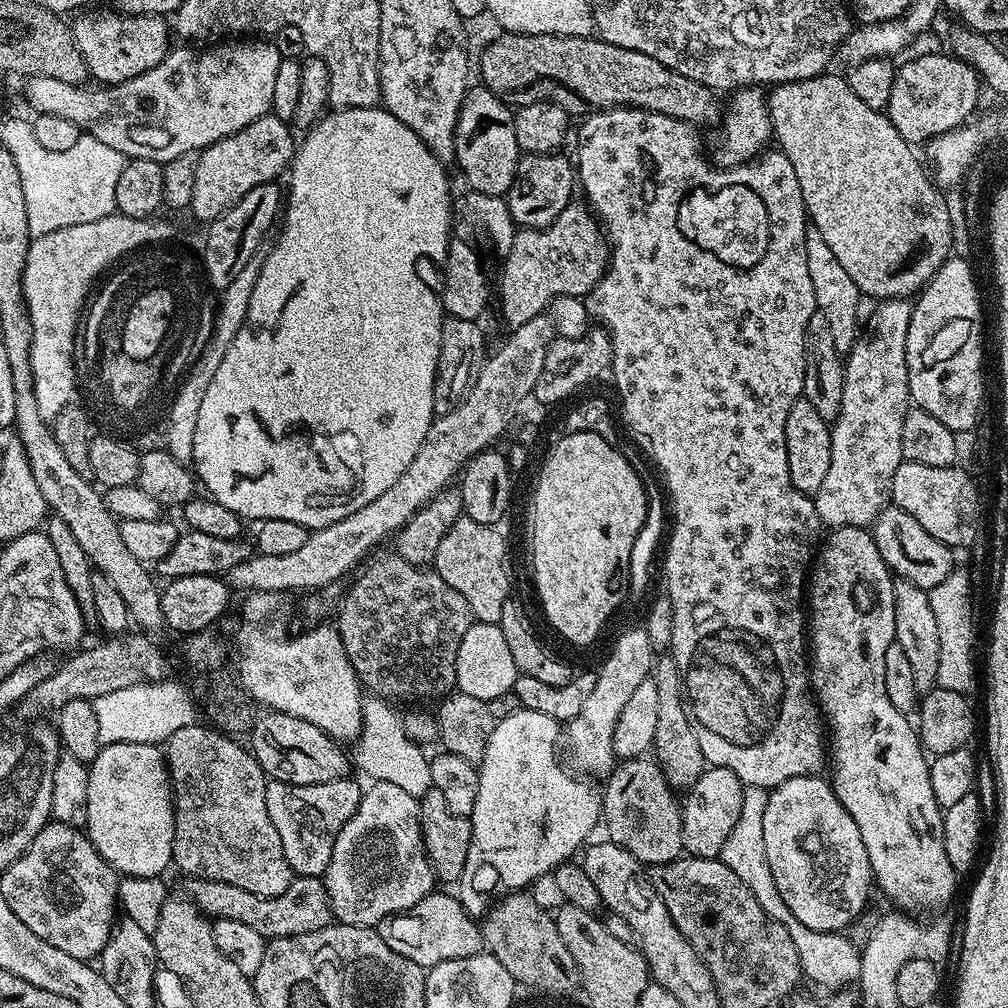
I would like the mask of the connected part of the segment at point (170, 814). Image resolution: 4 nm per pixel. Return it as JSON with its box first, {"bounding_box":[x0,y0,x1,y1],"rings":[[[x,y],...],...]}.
{"bounding_box":[86,744,176,877],"rings":[[[106,744],[88,764],[86,835],[121,877],[163,877],[172,864],[176,810],[164,753],[155,744]]]}

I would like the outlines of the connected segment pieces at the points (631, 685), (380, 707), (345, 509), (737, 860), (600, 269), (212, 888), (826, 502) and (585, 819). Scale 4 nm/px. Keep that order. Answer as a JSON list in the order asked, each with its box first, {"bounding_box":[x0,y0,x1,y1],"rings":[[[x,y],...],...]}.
[{"bounding_box":[566,626,654,778],"rings":[[[636,626],[617,638],[612,653],[605,658],[604,665],[596,672],[594,691],[590,693],[590,698],[586,698],[582,710],[578,710],[575,718],[566,724],[568,752],[572,755],[573,762],[581,768],[577,768],[581,773],[592,778],[604,778],[612,771],[618,760],[612,745],[618,714],[622,714],[626,702],[630,702],[634,690],[638,690],[638,686],[642,686],[642,682],[649,679],[653,667],[654,653],[650,638],[645,634],[643,627]]]},{"bounding_box":[354,695,433,798],"rings":[[[374,695],[365,699],[362,706],[364,725],[354,741],[354,764],[369,776],[369,781],[394,782],[394,786],[406,790],[406,794],[419,798],[426,794],[426,790],[433,788],[430,760],[427,755],[424,757],[425,749],[406,734],[401,713],[396,712],[399,711],[386,700],[379,700]]]},{"bounding_box":[193,106,454,530],"rings":[[[377,106],[375,108],[332,110],[315,121],[303,133],[303,136],[304,141],[301,144],[299,141],[295,145],[290,167],[286,172],[288,188],[286,184],[286,207],[283,209],[282,223],[279,225],[279,228],[281,227],[280,237],[277,238],[276,245],[269,250],[268,257],[266,255],[263,257],[258,280],[254,282],[254,290],[250,294],[250,306],[246,310],[242,330],[238,330],[238,334],[234,334],[234,342],[230,342],[230,350],[226,350],[222,362],[218,362],[218,370],[215,371],[214,378],[211,379],[206,388],[202,397],[202,404],[198,406],[197,426],[194,427],[193,461],[195,475],[198,477],[199,483],[200,480],[204,483],[205,489],[203,488],[203,491],[211,499],[222,502],[222,506],[226,506],[226,510],[234,510],[234,514],[238,514],[245,521],[259,522],[270,518],[287,518],[289,522],[298,522],[310,530],[315,530],[317,528],[329,528],[334,522],[362,510],[362,506],[370,506],[370,502],[374,502],[374,498],[378,498],[378,494],[386,494],[386,490],[390,490],[390,486],[394,486],[394,481],[402,475],[402,470],[406,470],[406,466],[410,466],[414,454],[418,454],[418,446],[422,446],[422,438],[426,438],[426,430],[430,430],[434,419],[432,410],[434,406],[434,378],[436,377],[438,350],[442,342],[442,326],[446,319],[446,313],[440,305],[437,289],[426,286],[426,282],[422,282],[422,278],[416,272],[416,264],[425,258],[437,262],[443,261],[444,257],[448,255],[448,241],[453,239],[454,232],[452,232],[452,188],[448,185],[448,176],[444,173],[447,172],[445,167],[422,140],[408,126],[398,122],[398,118],[394,118],[394,114],[390,114],[387,108]]]},{"bounding_box":[719,787,861,990],"rings":[[[745,787],[742,794],[742,812],[738,814],[738,822],[734,830],[730,830],[730,838],[726,838],[726,846],[722,846],[719,860],[754,894],[758,906],[772,920],[777,920],[790,934],[794,941],[794,950],[798,950],[800,970],[805,981],[813,980],[820,988],[829,990],[847,989],[855,985],[860,978],[860,954],[861,949],[852,940],[844,937],[843,931],[819,932],[810,930],[810,926],[802,926],[794,914],[782,902],[778,890],[774,886],[774,878],[770,874],[770,866],[766,862],[766,850],[762,846],[762,818],[766,815],[766,802],[768,801],[769,789]]]},{"bounding_box":[500,202,610,326],"rings":[[[573,202],[568,205],[566,210],[562,210],[562,214],[558,214],[558,218],[554,218],[554,222],[550,222],[550,226],[545,228],[520,228],[515,233],[513,241],[510,245],[510,250],[502,258],[504,264],[500,268],[500,312],[504,315],[504,320],[508,323],[508,326],[521,324],[522,322],[530,322],[530,318],[541,315],[547,309],[548,305],[551,304],[554,298],[559,296],[574,296],[577,298],[583,298],[591,292],[592,287],[600,281],[604,276],[604,271],[608,268],[608,258],[610,255],[610,245],[602,235],[602,225],[595,215],[583,203]]]},{"bounding_box":[183,876,334,941],"rings":[[[296,876],[288,889],[277,896],[250,894],[250,890],[241,890],[238,886],[213,880],[188,878],[183,882],[187,899],[205,916],[218,920],[234,918],[234,922],[246,922],[246,926],[252,927],[257,934],[262,934],[265,941],[310,934],[310,930],[322,930],[334,920],[323,879],[319,876]]]},{"bounding_box":[814,298,913,529],"rings":[[[893,298],[877,303],[870,321],[872,333],[869,336],[861,335],[844,360],[842,410],[831,425],[830,470],[826,473],[822,486],[818,486],[814,497],[820,523],[829,529],[842,526],[868,528],[889,503],[894,470],[898,470],[904,460],[902,422],[910,407],[906,334],[912,330],[912,306],[913,301],[908,298]]]},{"bounding_box":[458,709,602,918],"rings":[[[518,709],[514,714],[510,714],[510,718],[502,718],[496,721],[494,730],[490,734],[490,742],[486,746],[486,754],[480,759],[478,771],[480,773],[480,781],[478,782],[478,802],[474,802],[474,810],[470,817],[472,821],[472,841],[470,842],[470,854],[466,854],[466,866],[462,869],[462,874],[458,881],[458,899],[460,905],[468,911],[468,915],[473,918],[480,918],[487,913],[488,909],[496,903],[497,899],[507,896],[509,892],[519,892],[527,889],[528,884],[535,882],[539,876],[547,877],[555,872],[559,864],[571,861],[572,856],[581,851],[589,843],[591,834],[602,820],[602,792],[599,787],[595,788],[591,779],[585,778],[583,775],[575,774],[571,776],[566,769],[560,765],[560,756],[556,753],[556,743],[562,740],[562,724],[561,721],[554,718],[546,718],[546,714],[537,714],[535,710]]]}]

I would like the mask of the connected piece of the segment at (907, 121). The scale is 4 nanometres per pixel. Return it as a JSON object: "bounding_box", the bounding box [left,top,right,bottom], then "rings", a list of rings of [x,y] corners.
{"bounding_box":[886,54,982,146],"rings":[[[943,54],[943,56],[920,56],[917,60],[908,60],[896,72],[896,77],[891,77],[888,84],[888,107],[886,115],[888,121],[902,134],[902,138],[913,146],[923,145],[933,140],[943,132],[949,132],[952,128],[959,128],[973,115],[976,108],[976,99],[982,91],[982,80],[978,73],[964,60],[957,60],[956,57]]]}

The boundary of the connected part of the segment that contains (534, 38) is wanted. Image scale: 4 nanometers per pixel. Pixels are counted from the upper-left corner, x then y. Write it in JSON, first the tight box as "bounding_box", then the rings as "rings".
{"bounding_box":[480,32,722,126],"rings":[[[504,32],[500,34],[497,40],[492,40],[484,48],[484,53],[480,56],[480,76],[483,87],[488,88],[499,100],[503,100],[509,106],[523,106],[525,104],[535,104],[537,102],[547,102],[552,106],[559,106],[565,113],[576,115],[576,118],[583,117],[585,114],[594,112],[603,112],[606,108],[641,108],[647,112],[657,112],[666,114],[675,120],[686,120],[693,126],[700,124],[719,125],[722,120],[722,111],[720,112],[720,100],[715,91],[702,82],[694,82],[694,78],[686,78],[686,74],[678,74],[678,70],[670,70],[670,66],[662,66],[658,58],[650,58],[650,54],[642,54],[638,50],[626,50],[622,46],[614,46],[610,42],[592,36],[551,36],[550,34],[516,34],[514,32]]]}

